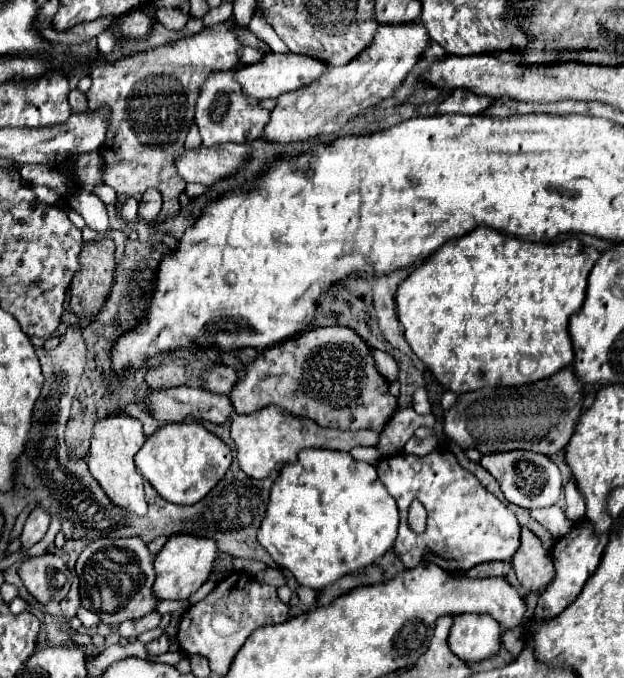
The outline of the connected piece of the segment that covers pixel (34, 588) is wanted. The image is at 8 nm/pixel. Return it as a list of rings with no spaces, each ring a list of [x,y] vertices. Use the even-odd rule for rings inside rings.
[[[55,553],[31,557],[21,563],[19,577],[37,603],[47,605],[53,599],[65,599],[71,587],[71,573],[65,559]]]

